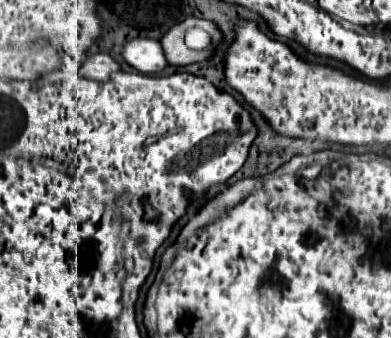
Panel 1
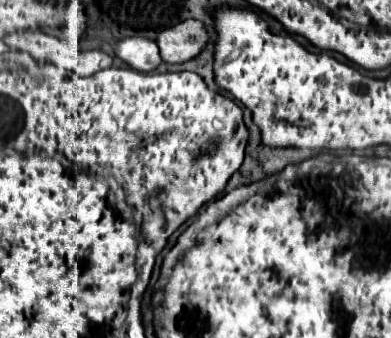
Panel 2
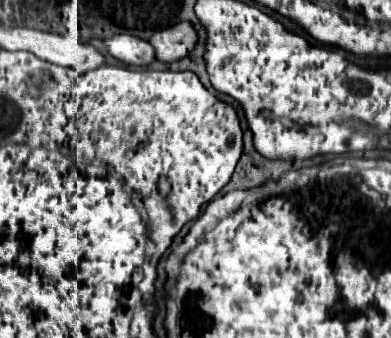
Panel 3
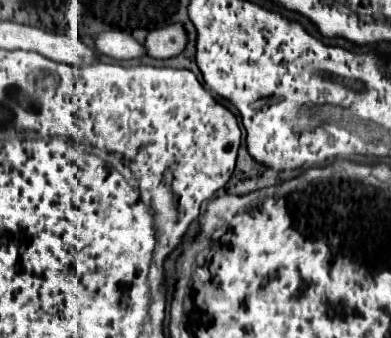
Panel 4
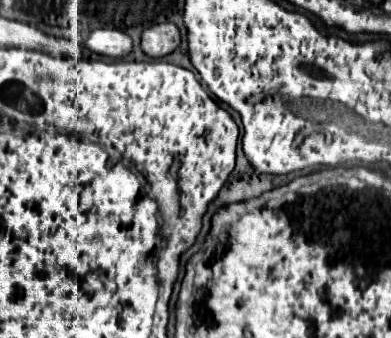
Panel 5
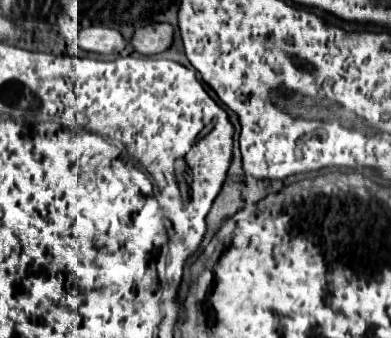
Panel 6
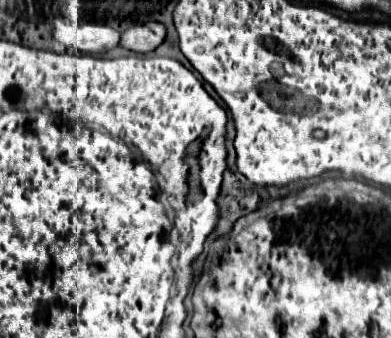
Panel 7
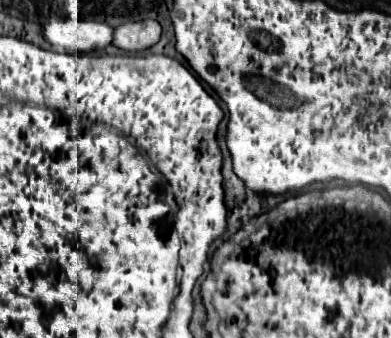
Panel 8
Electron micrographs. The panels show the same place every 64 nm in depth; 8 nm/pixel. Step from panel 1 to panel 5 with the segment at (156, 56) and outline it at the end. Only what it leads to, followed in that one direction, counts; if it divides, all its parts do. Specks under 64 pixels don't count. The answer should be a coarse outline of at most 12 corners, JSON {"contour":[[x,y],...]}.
{"contour":[[116,28],[92,30],[84,40],[90,52],[120,58],[132,40]]}

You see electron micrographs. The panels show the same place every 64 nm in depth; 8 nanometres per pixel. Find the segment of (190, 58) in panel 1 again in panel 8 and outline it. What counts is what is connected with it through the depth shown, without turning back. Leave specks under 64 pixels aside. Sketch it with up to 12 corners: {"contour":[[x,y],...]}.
{"contour":[[156,20],[124,22],[112,44],[146,50],[160,38]]}

